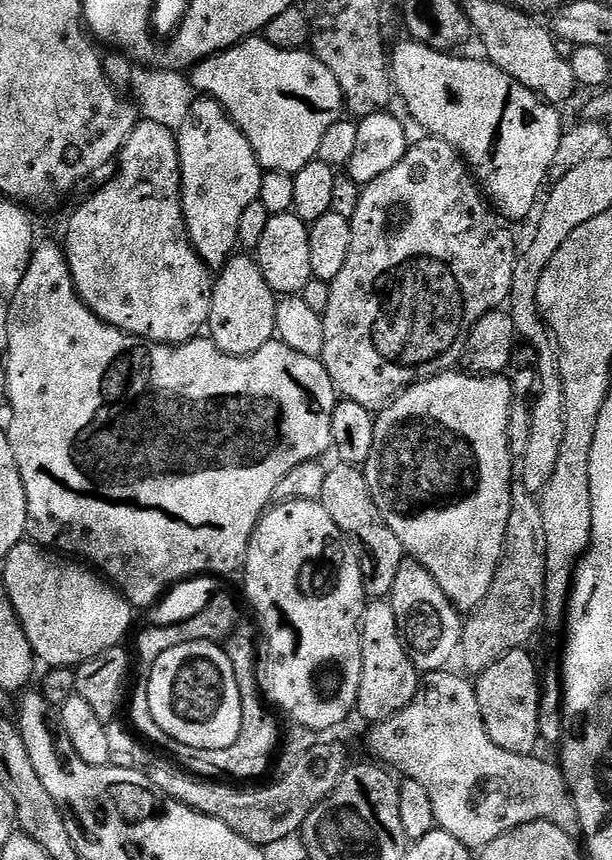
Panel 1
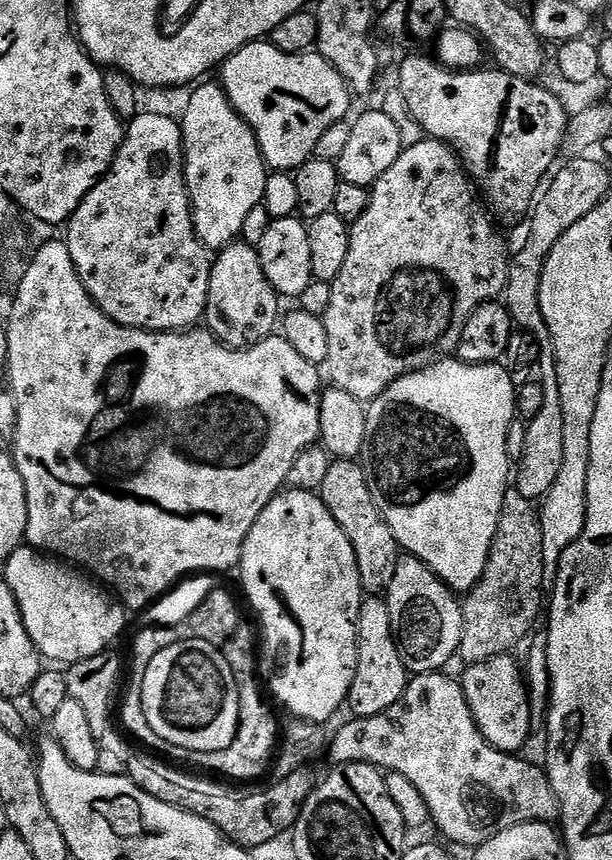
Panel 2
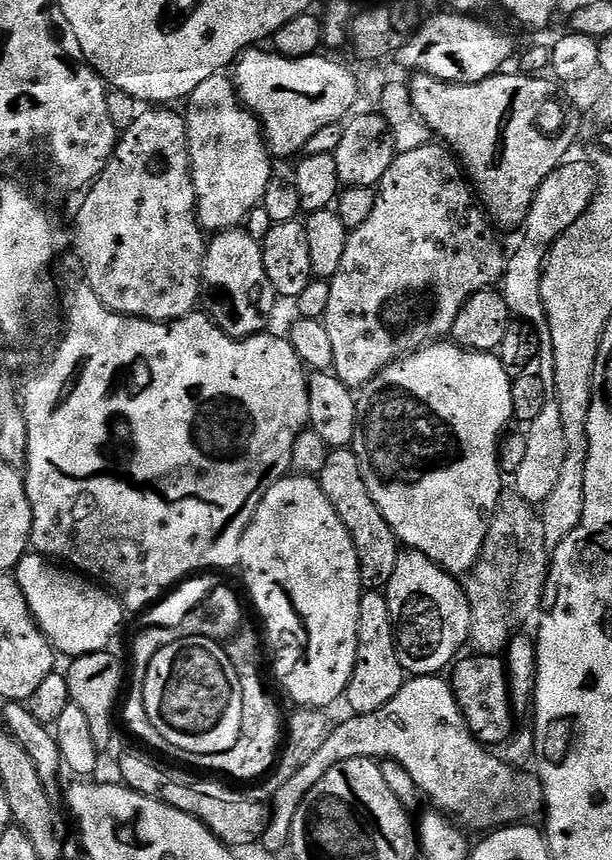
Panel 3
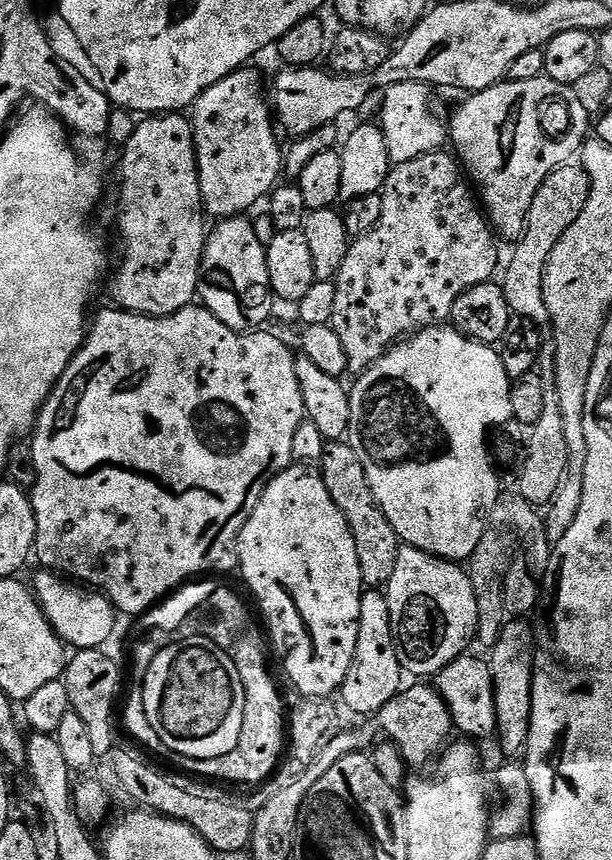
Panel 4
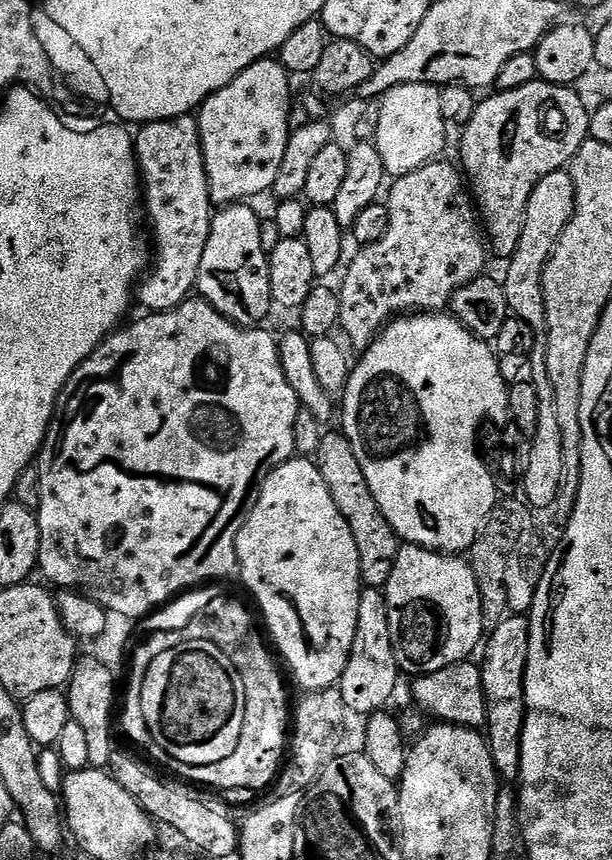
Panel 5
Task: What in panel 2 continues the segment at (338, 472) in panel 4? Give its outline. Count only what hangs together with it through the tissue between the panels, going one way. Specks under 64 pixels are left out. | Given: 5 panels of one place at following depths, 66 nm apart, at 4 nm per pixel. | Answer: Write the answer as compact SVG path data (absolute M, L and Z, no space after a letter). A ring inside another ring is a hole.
M333 459L326 479L318 489L318 495L330 514L334 514L334 522L342 526L346 538L350 538L354 546L361 589L368 596L383 597L390 582L394 582L394 570L398 570L402 549L370 494L363 463Z

